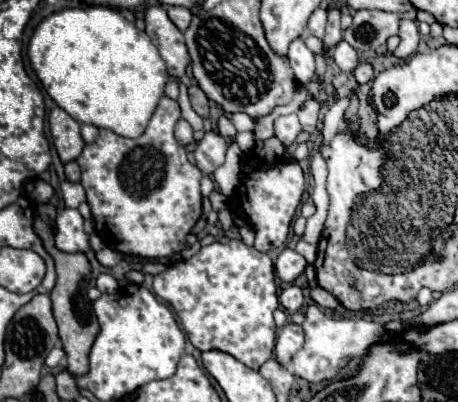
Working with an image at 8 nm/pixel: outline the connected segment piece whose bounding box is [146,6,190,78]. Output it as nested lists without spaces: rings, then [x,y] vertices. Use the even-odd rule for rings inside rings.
[[[150,6],[146,10],[146,34],[152,38],[152,44],[164,58],[168,74],[172,78],[182,78],[190,64],[184,34],[170,22],[162,6]]]

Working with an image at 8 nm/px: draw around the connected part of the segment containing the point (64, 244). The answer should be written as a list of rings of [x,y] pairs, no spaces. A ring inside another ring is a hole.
[[[64,208],[56,216],[54,226],[54,240],[56,248],[62,252],[88,252],[90,250],[90,238],[84,232],[84,218],[78,210]]]

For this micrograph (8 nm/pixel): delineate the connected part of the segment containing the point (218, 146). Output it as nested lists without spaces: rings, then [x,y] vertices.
[[[208,130],[194,150],[196,166],[200,168],[200,172],[206,176],[212,176],[212,172],[220,164],[224,164],[226,150],[228,150],[228,140],[220,136],[216,130]]]

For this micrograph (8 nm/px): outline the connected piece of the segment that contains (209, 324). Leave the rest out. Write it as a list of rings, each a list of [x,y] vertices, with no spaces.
[[[234,238],[226,244],[210,244],[202,246],[196,256],[190,260],[180,260],[174,266],[166,268],[158,276],[154,276],[154,292],[172,304],[176,310],[190,342],[200,350],[220,350],[242,364],[246,364],[252,370],[258,370],[266,360],[274,356],[274,344],[276,344],[276,324],[272,318],[272,312],[278,308],[278,296],[276,296],[276,274],[274,264],[268,254],[258,252],[252,246],[246,246],[242,240]]]

